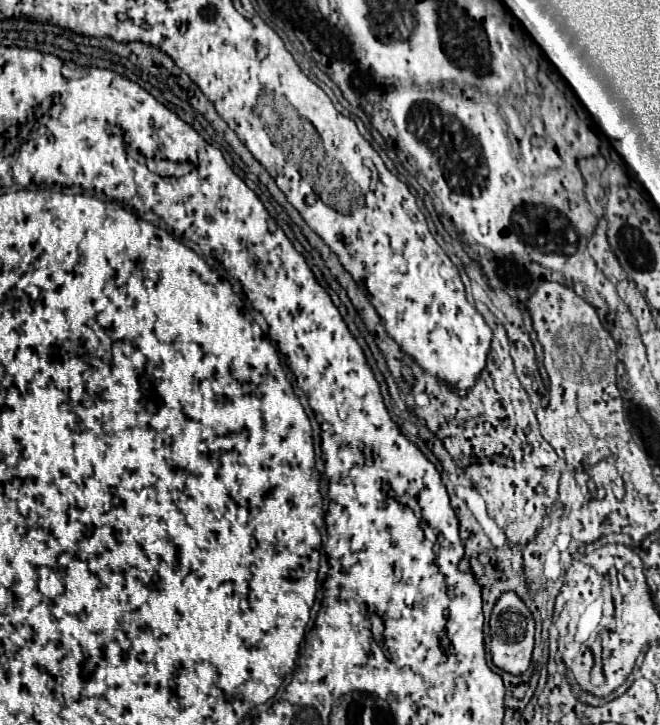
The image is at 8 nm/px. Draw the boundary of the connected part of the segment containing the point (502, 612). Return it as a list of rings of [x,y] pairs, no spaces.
[[[505,592],[491,612],[491,660],[495,666],[511,674],[523,674],[531,664],[535,636],[535,620],[529,606],[515,594]]]

